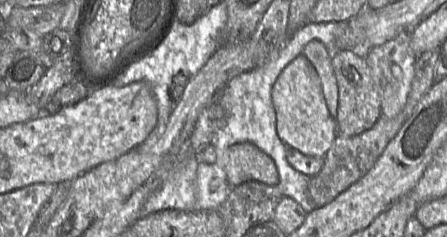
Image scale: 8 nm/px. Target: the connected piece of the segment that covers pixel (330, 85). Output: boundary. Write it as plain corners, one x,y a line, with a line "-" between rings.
318,40
308,42
302,53
317,71
322,85
323,96
331,116
336,119
338,107
338,87
332,66
332,55

